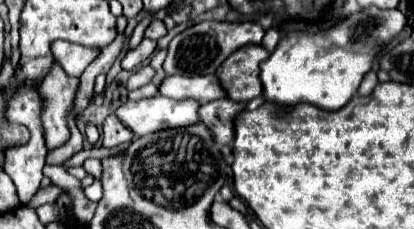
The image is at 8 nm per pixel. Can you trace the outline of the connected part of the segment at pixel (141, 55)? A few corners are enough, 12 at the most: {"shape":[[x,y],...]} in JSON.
{"shape":[[143,39],[135,49],[125,53],[121,67],[133,71],[151,57],[157,43]]}

